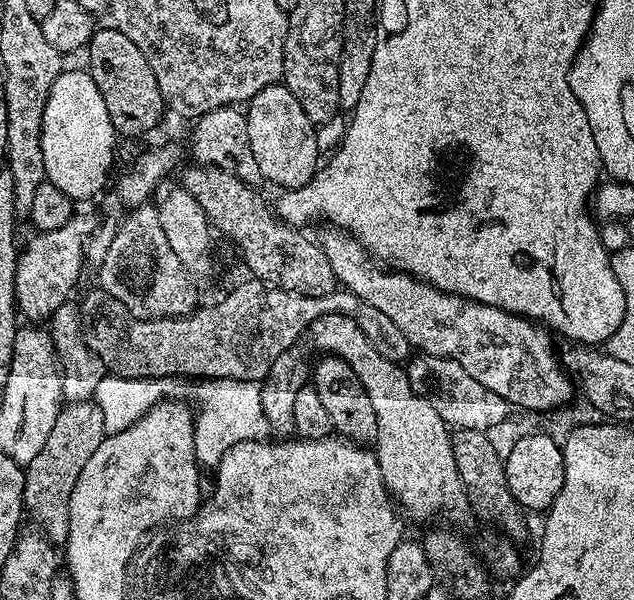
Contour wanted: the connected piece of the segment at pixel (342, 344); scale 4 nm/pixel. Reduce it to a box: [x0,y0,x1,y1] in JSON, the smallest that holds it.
[309,313,467,525]

